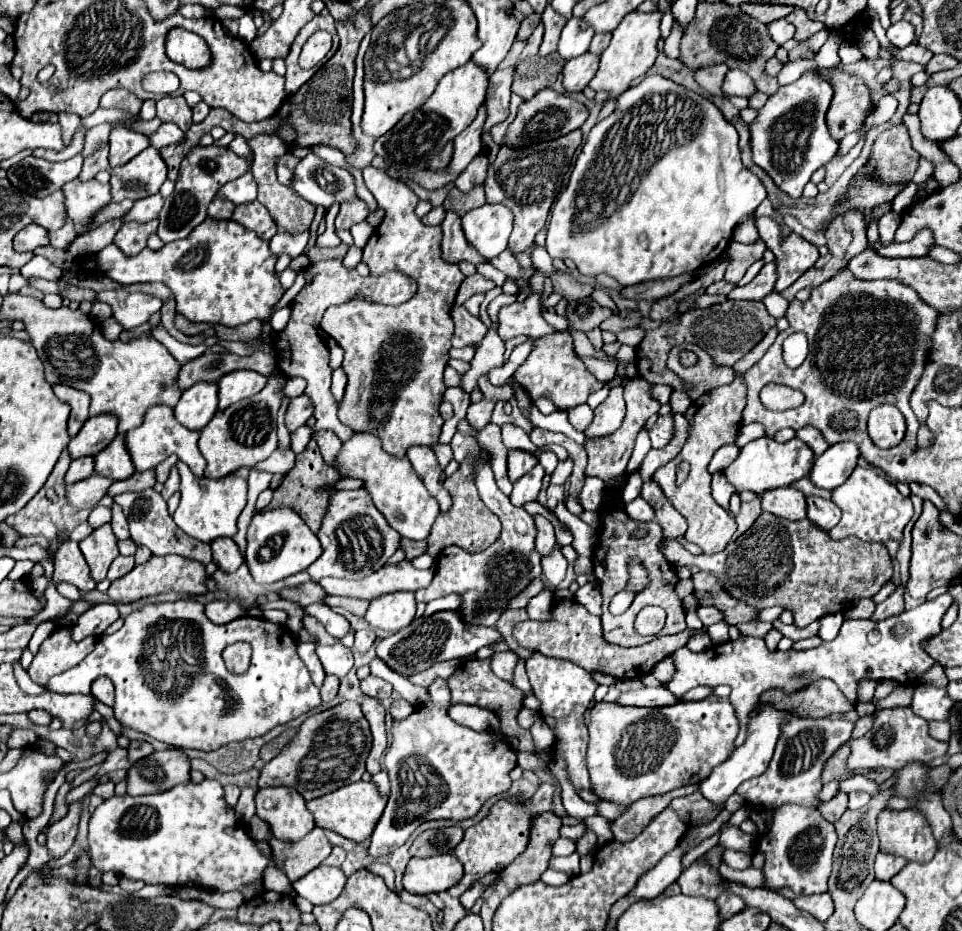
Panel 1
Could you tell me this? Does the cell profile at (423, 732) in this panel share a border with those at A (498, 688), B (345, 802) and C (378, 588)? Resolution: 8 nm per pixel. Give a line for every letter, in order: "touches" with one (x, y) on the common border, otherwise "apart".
A: touches (449, 691)
B: touches (378, 818)
C: apart

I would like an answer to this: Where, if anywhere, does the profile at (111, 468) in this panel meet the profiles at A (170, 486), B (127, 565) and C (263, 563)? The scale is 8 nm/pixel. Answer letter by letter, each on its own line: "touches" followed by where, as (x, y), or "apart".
A: apart
B: apart
C: apart

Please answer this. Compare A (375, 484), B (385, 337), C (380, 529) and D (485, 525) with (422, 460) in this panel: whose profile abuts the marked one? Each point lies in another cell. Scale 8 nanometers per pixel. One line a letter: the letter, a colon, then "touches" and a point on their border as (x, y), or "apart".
A: touches (424, 483)
B: touches (418, 445)
C: apart
D: touches (450, 495)

